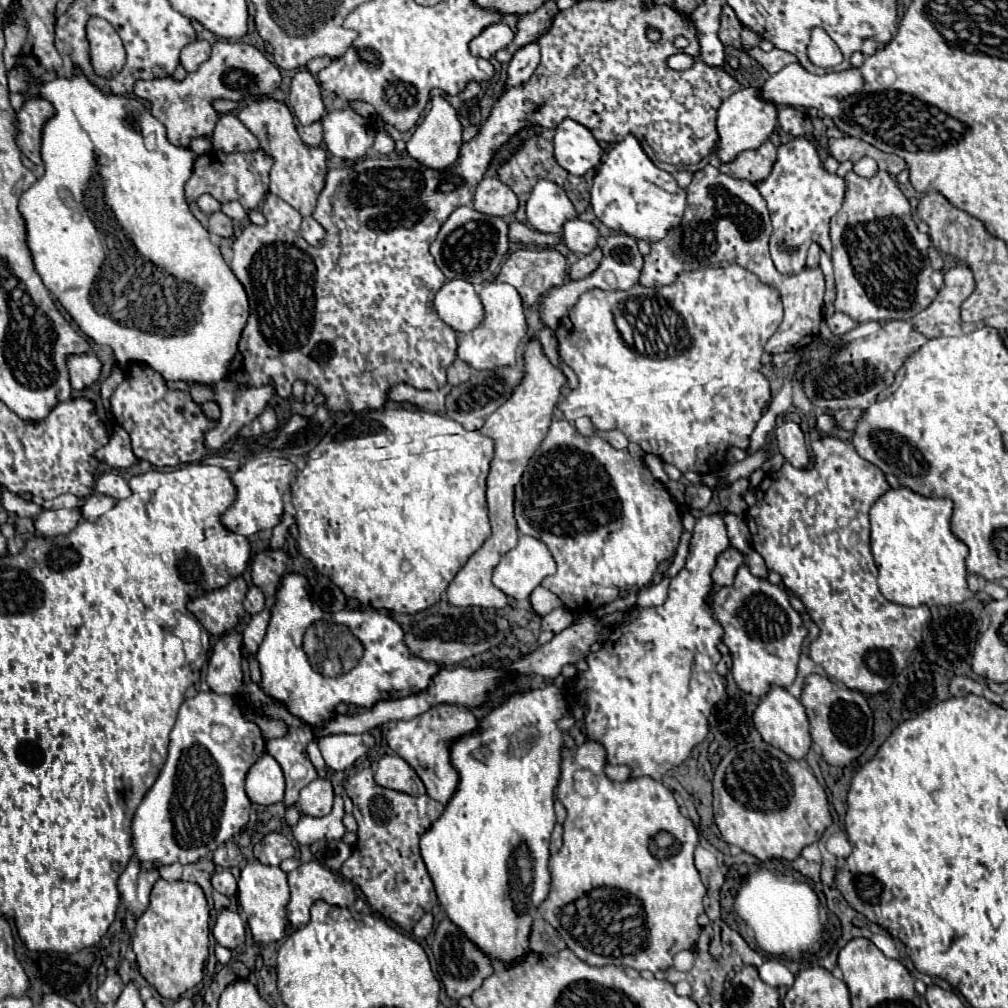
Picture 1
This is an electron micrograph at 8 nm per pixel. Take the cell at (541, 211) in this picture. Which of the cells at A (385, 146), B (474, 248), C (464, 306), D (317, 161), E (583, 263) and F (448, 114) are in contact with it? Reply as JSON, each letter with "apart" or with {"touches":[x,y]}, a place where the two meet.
{"A":"apart","B":"apart","C":"apart","D":"apart","E":"apart","F":"apart"}

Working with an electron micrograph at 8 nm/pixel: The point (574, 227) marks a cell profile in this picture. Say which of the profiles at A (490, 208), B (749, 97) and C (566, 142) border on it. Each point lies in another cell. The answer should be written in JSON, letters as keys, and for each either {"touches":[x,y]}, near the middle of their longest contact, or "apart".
{"A":"apart","B":"apart","C":"apart"}

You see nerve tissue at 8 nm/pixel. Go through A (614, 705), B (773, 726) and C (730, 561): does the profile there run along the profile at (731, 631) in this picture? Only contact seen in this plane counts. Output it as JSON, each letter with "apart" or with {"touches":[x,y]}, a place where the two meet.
{"A":{"touches":[714,615]},"B":{"touches":[771,688]},"C":{"touches":[734,580]}}

